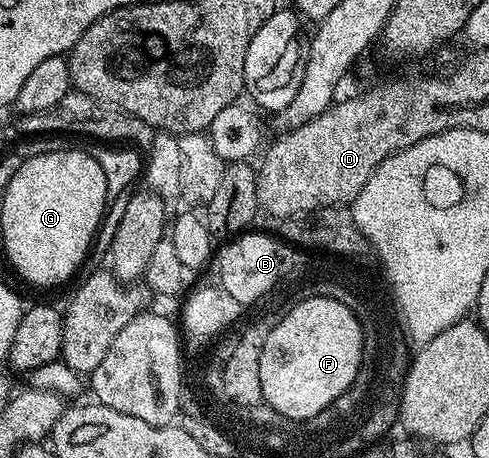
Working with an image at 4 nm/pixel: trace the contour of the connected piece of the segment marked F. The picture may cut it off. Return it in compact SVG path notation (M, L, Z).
M327 296L308 298L292 306L264 342L257 372L263 401L293 420L312 418L352 386L361 357L362 328L353 310Z

